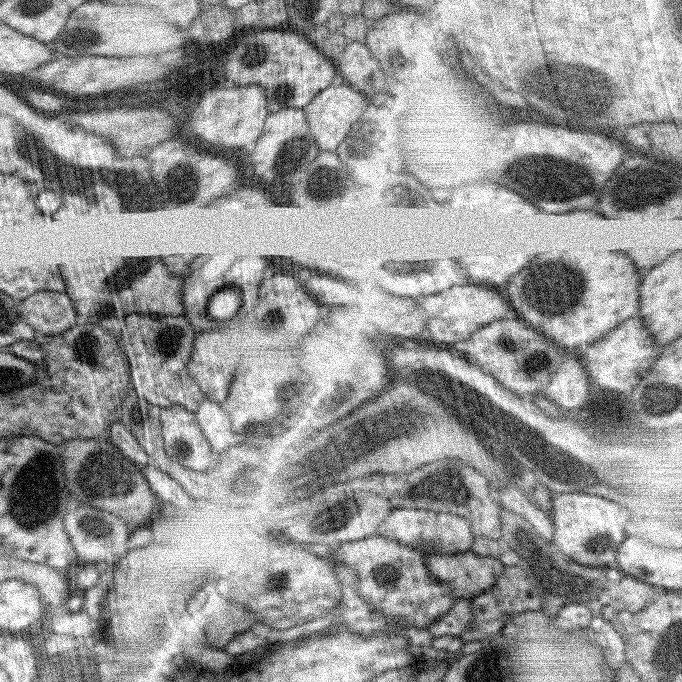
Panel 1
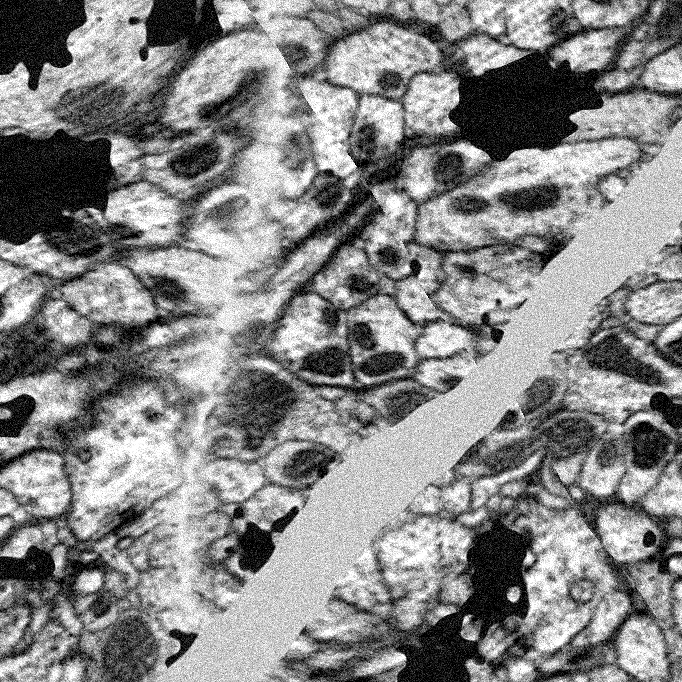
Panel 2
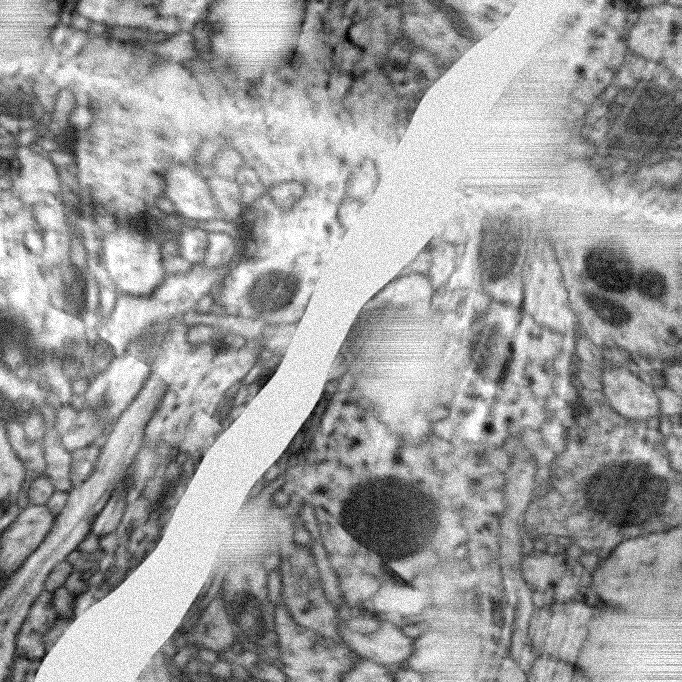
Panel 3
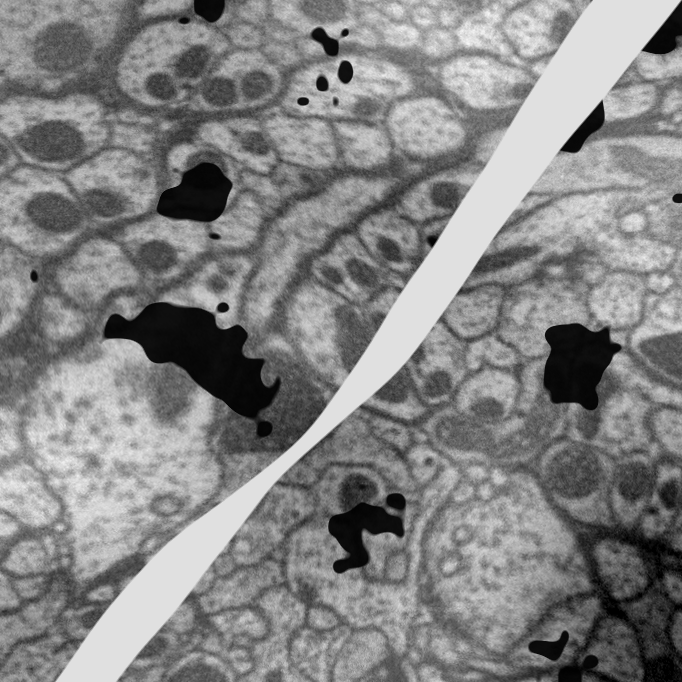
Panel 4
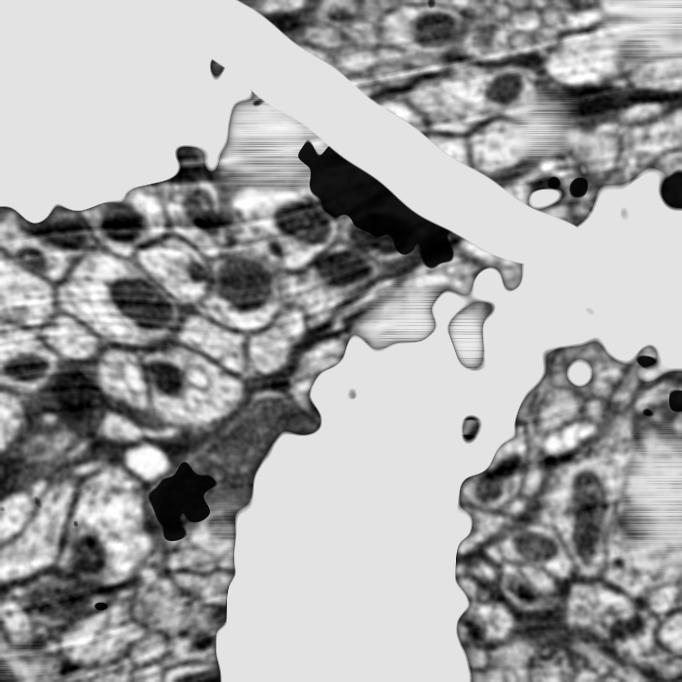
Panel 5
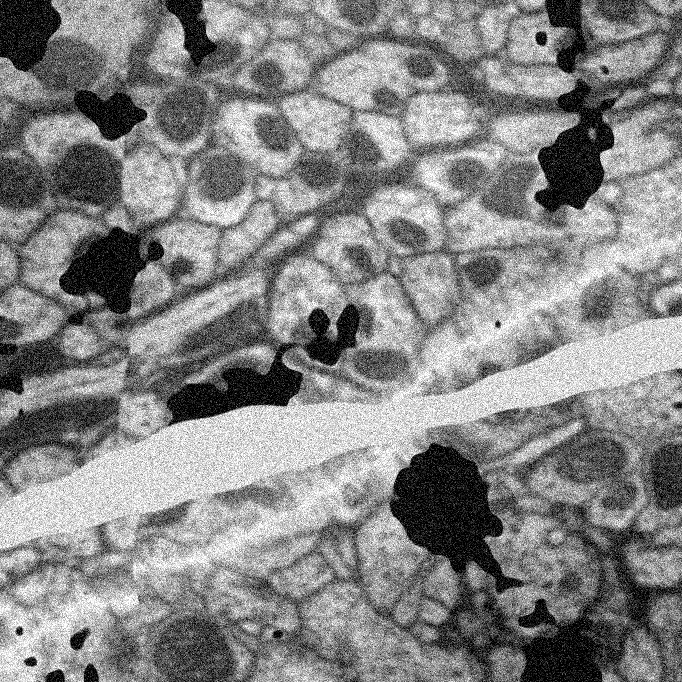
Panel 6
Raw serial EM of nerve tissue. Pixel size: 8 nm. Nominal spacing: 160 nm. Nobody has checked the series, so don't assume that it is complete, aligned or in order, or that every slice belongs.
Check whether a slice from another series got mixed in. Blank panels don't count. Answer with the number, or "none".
3

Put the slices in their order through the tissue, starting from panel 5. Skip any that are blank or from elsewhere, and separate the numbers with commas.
5, 1, 6, 2, 4

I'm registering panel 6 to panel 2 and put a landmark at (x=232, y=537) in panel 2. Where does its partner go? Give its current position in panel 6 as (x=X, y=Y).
(x=299, y=568)

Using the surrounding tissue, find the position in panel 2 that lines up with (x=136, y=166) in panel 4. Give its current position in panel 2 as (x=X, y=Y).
(x=153, y=195)

